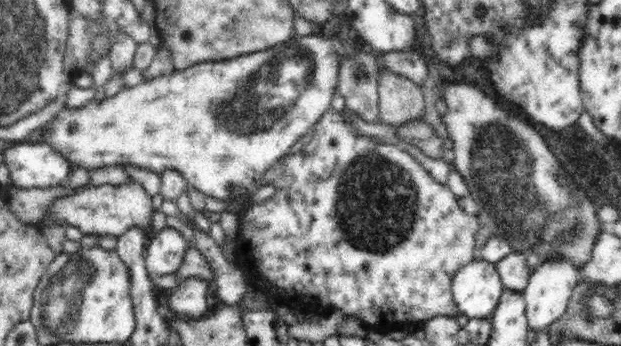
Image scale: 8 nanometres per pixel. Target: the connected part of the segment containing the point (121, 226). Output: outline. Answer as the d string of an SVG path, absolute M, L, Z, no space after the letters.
M134 180L126 181L122 185L82 188L73 195L56 197L50 213L44 217L44 223L54 221L60 225L74 225L82 234L112 235L119 238L136 225L148 228L152 224L156 212L152 198L152 195Z

